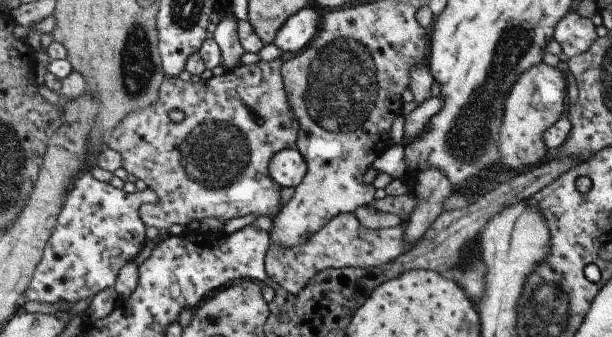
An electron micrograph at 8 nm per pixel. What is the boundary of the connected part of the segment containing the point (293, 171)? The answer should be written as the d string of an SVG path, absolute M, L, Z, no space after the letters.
M295 147L277 151L268 161L268 177L281 188L294 189L302 181L305 171L304 159Z

